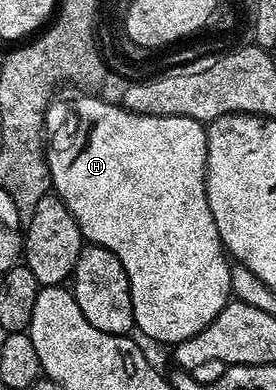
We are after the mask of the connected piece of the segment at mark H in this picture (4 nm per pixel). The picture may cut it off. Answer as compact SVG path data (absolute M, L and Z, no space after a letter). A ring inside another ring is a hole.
M79 96L83 98L63 98L52 101L45 115L45 157L51 173L51 185L54 193L69 208L77 220L80 232L90 245L109 248L125 268L129 276L129 288L133 300L133 320L135 330L155 342L184 342L189 336L197 336L232 301L230 274L232 263L223 249L223 241L217 232L213 212L207 199L207 132L204 123L185 116L145 116L125 109L102 96Z

